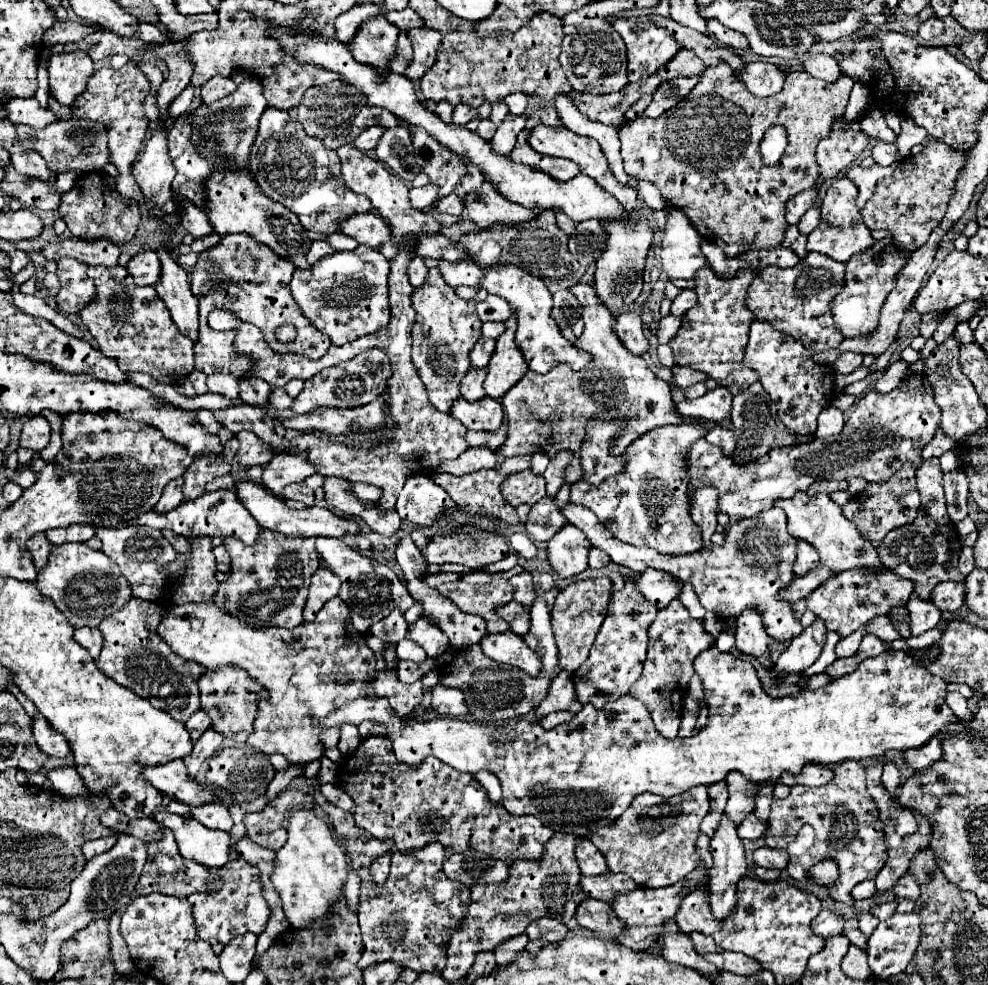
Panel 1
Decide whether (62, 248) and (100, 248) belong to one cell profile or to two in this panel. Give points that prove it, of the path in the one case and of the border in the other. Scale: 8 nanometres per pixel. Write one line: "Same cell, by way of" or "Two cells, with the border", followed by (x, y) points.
Same cell, by way of (81, 248)

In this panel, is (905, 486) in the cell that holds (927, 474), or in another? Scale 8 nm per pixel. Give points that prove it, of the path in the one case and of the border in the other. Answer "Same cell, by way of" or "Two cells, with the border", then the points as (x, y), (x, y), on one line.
Two cells, with the border (877, 545), (884, 540), (884, 537), (892, 529), (909, 525), (916, 520), (921, 505), (915, 480), (917, 468)

